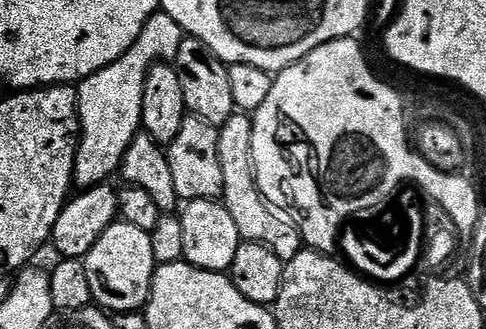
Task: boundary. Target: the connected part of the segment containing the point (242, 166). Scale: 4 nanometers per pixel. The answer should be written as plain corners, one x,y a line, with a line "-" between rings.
239,111
226,119
224,125
219,126
218,135
218,159
222,162
222,183
224,184
224,196
222,204
226,211
238,226
238,235
241,241
258,243
262,247
270,247
278,259
287,263
299,253
305,252
306,246
298,227
292,220
285,217
279,209
260,194
260,188
256,182
256,172
252,166
252,140
254,139
254,127
252,117

